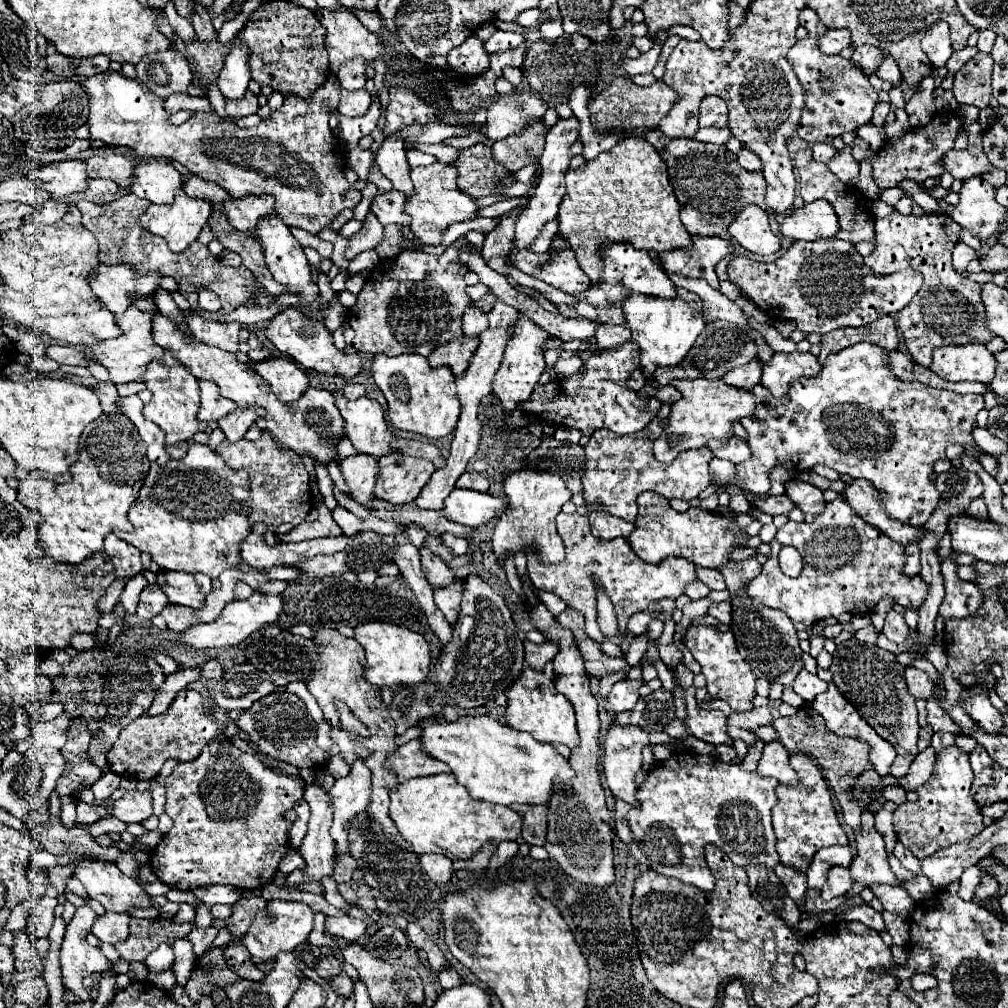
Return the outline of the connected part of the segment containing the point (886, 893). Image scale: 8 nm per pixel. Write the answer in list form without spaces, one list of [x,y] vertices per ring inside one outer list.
[[[873,886],[875,896],[881,900],[885,910],[901,916],[909,916],[915,908],[915,900],[907,894],[905,888],[891,888],[891,886]]]

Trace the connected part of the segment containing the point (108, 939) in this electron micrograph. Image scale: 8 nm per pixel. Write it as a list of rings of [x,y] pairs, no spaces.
[[[105,912],[95,920],[91,932],[105,944],[125,942],[129,936],[129,916],[117,916],[117,912]]]

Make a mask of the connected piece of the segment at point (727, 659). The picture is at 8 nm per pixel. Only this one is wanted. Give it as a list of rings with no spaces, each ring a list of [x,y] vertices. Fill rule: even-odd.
[[[691,626],[687,630],[685,646],[693,654],[693,658],[701,664],[701,672],[707,678],[709,700],[725,700],[735,712],[745,712],[753,708],[757,676],[751,672],[751,668],[745,664],[745,660],[737,652],[735,638],[729,630],[717,632],[713,626]]]

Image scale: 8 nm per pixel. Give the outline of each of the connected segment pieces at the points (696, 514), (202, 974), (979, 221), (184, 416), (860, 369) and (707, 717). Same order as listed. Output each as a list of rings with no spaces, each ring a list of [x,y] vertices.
[[[643,492],[637,498],[639,516],[635,520],[633,536],[629,536],[629,544],[635,554],[649,562],[661,564],[665,558],[685,558],[701,568],[719,570],[723,564],[731,560],[731,554],[745,548],[749,536],[743,528],[735,526],[737,518],[727,518],[717,512],[709,512],[703,508],[689,508],[685,512],[675,512],[669,506],[669,500],[657,492]]]
[[[217,946],[199,956],[199,962],[191,970],[191,976],[183,986],[193,1004],[199,1004],[205,994],[211,994],[213,990],[223,990],[227,984],[239,980],[239,976],[225,964],[225,948],[227,946]]]
[[[983,178],[965,180],[959,198],[959,204],[949,212],[957,224],[983,242],[999,234],[999,228],[1007,218],[1007,210],[995,200],[995,188],[989,182]]]
[[[164,350],[161,361],[154,360],[148,364],[147,370],[141,375],[140,381],[147,384],[147,388],[153,392],[153,400],[149,404],[145,404],[143,416],[145,416],[145,420],[155,422],[167,434],[167,444],[169,446],[177,446],[181,442],[187,442],[197,432],[203,432],[207,428],[205,422],[197,420],[197,412],[199,412],[197,378],[193,378],[189,368],[173,358],[168,350]]]
[[[853,344],[841,350],[823,364],[823,370],[815,378],[795,380],[783,398],[775,398],[765,386],[753,388],[757,398],[755,420],[743,420],[743,428],[749,434],[751,458],[737,464],[735,486],[753,494],[767,494],[771,488],[769,472],[773,468],[785,468],[789,472],[805,472],[817,464],[849,474],[853,478],[865,478],[883,492],[885,510],[905,524],[925,524],[931,512],[937,508],[939,494],[929,482],[933,464],[945,458],[949,444],[961,444],[965,454],[977,458],[973,428],[977,426],[977,412],[983,408],[981,394],[955,394],[949,390],[929,388],[921,382],[903,382],[889,368],[889,350],[877,344]]]
[[[695,686],[685,690],[687,700],[687,728],[689,734],[693,734],[699,740],[711,742],[711,744],[733,744],[733,738],[727,734],[727,716],[719,710],[707,712],[701,710],[697,714],[697,700],[695,700]]]

